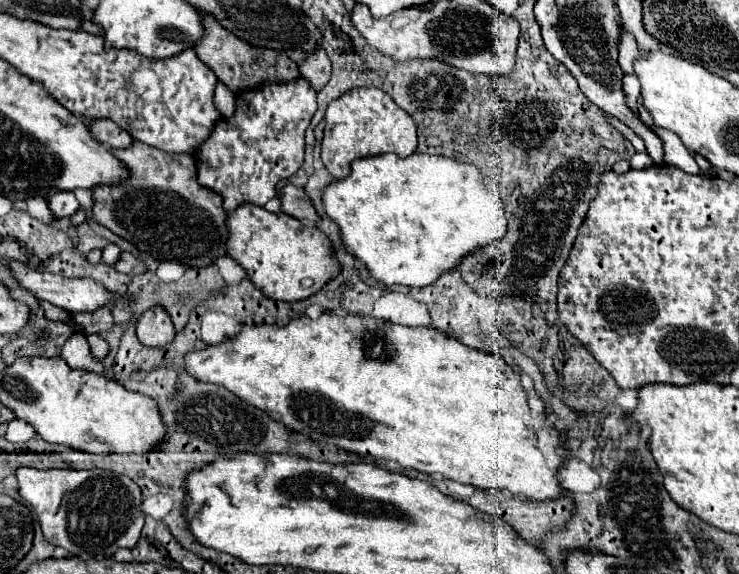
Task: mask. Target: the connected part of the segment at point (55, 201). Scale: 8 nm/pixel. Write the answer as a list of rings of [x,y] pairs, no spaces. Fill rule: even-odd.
[[[56,192],[48,198],[48,206],[54,218],[64,218],[64,216],[72,216],[78,210],[78,200],[72,192]]]

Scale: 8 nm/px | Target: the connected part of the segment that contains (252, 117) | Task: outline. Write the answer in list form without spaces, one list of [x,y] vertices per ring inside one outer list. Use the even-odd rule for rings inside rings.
[[[298,76],[294,82],[264,82],[254,90],[244,90],[236,94],[236,112],[230,120],[220,118],[212,128],[212,134],[196,150],[196,178],[198,184],[216,192],[222,198],[222,206],[228,210],[238,208],[240,204],[264,206],[270,198],[276,196],[276,184],[280,180],[296,174],[304,162],[304,132],[312,122],[312,116],[318,108],[318,92],[306,76]]]

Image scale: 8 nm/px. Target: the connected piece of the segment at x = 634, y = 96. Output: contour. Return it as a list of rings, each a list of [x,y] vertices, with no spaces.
[[[627,74],[622,82],[622,88],[626,92],[627,104],[639,117],[637,100],[640,95],[640,82],[635,74]]]

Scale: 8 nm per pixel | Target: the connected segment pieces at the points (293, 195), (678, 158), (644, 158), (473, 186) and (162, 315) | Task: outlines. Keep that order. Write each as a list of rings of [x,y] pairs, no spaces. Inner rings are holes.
[[[286,184],[280,192],[278,198],[282,202],[282,212],[288,216],[294,216],[298,220],[308,220],[308,222],[316,222],[318,216],[312,208],[312,202],[308,200],[306,192],[302,188],[296,188],[292,184]]]
[[[652,128],[666,144],[666,154],[664,154],[664,162],[666,164],[672,164],[672,166],[678,166],[682,168],[684,172],[690,172],[690,174],[700,175],[704,178],[715,178],[717,177],[717,171],[714,168],[709,169],[708,171],[701,171],[692,154],[688,152],[688,148],[682,144],[682,140],[678,140],[678,136],[674,136],[672,132],[668,130],[662,130],[662,128]]]
[[[635,153],[634,156],[630,160],[630,167],[632,169],[644,169],[652,166],[654,164],[653,160],[650,156],[645,153]]]
[[[418,152],[408,158],[380,154],[354,160],[348,178],[334,180],[322,190],[322,204],[328,218],[340,228],[344,250],[362,260],[370,276],[386,286],[428,286],[442,272],[452,270],[466,252],[496,242],[506,232],[502,202],[486,186],[476,166]]]
[[[154,306],[136,320],[136,334],[144,346],[164,346],[174,338],[176,330],[170,314],[162,306]]]

